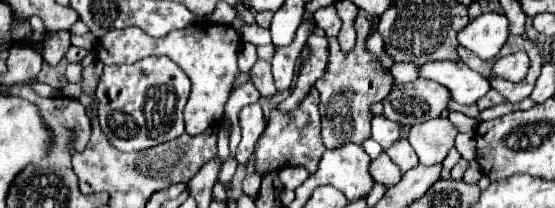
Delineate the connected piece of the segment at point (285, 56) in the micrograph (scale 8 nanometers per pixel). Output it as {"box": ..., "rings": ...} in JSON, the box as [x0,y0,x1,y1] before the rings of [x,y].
{"box":[272,20,314,92],"rings":[[[302,20],[302,26],[298,28],[298,34],[294,38],[294,44],[284,46],[284,48],[276,48],[274,58],[272,58],[272,74],[274,74],[274,84],[276,84],[278,92],[284,92],[292,86],[296,58],[300,56],[300,50],[304,48],[304,44],[308,40],[308,32],[312,28],[314,28],[314,22]]]}

